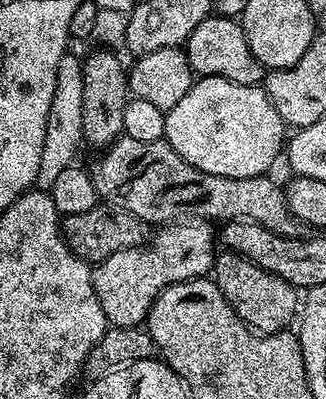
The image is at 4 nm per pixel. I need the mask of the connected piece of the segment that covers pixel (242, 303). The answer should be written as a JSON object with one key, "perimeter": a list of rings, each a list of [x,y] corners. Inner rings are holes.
{"perimeter":[[[223,250],[215,258],[212,278],[220,293],[224,293],[228,305],[232,305],[234,313],[241,317],[242,322],[251,331],[257,331],[260,335],[287,330],[299,314],[300,295],[291,283],[275,275],[269,275],[267,271],[260,269],[242,255],[234,254],[233,251]]]}

